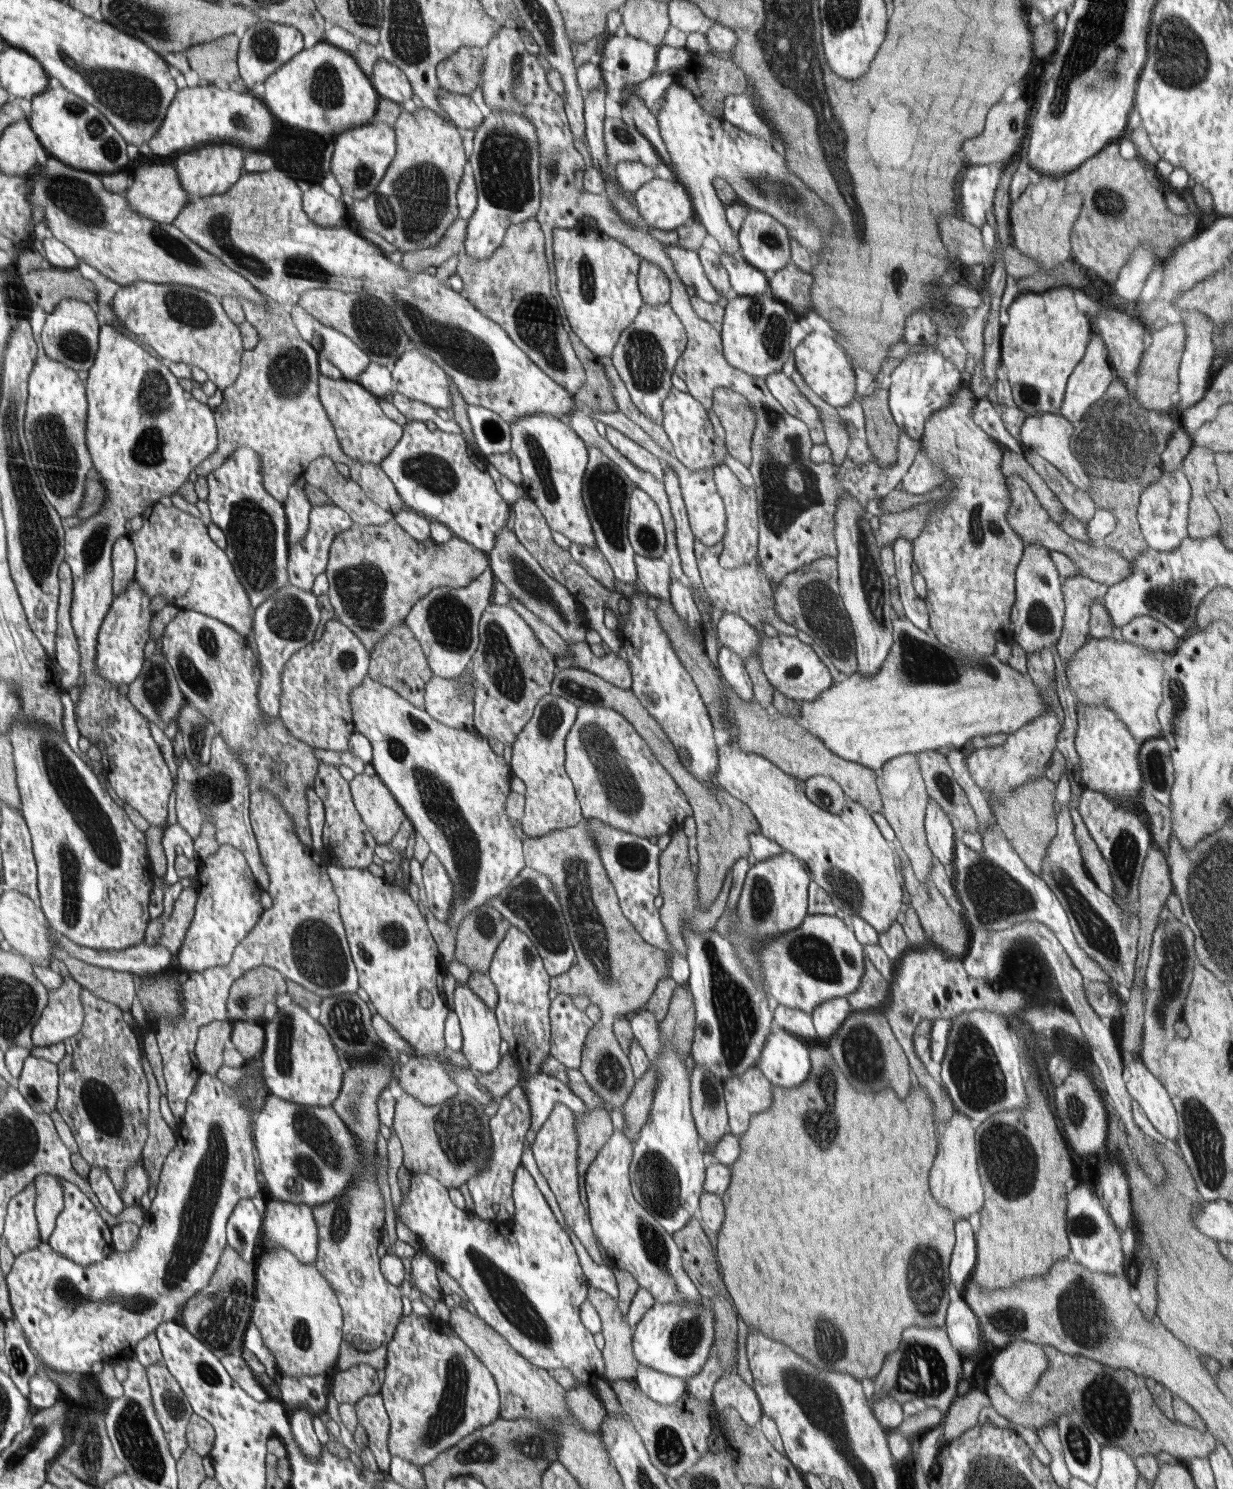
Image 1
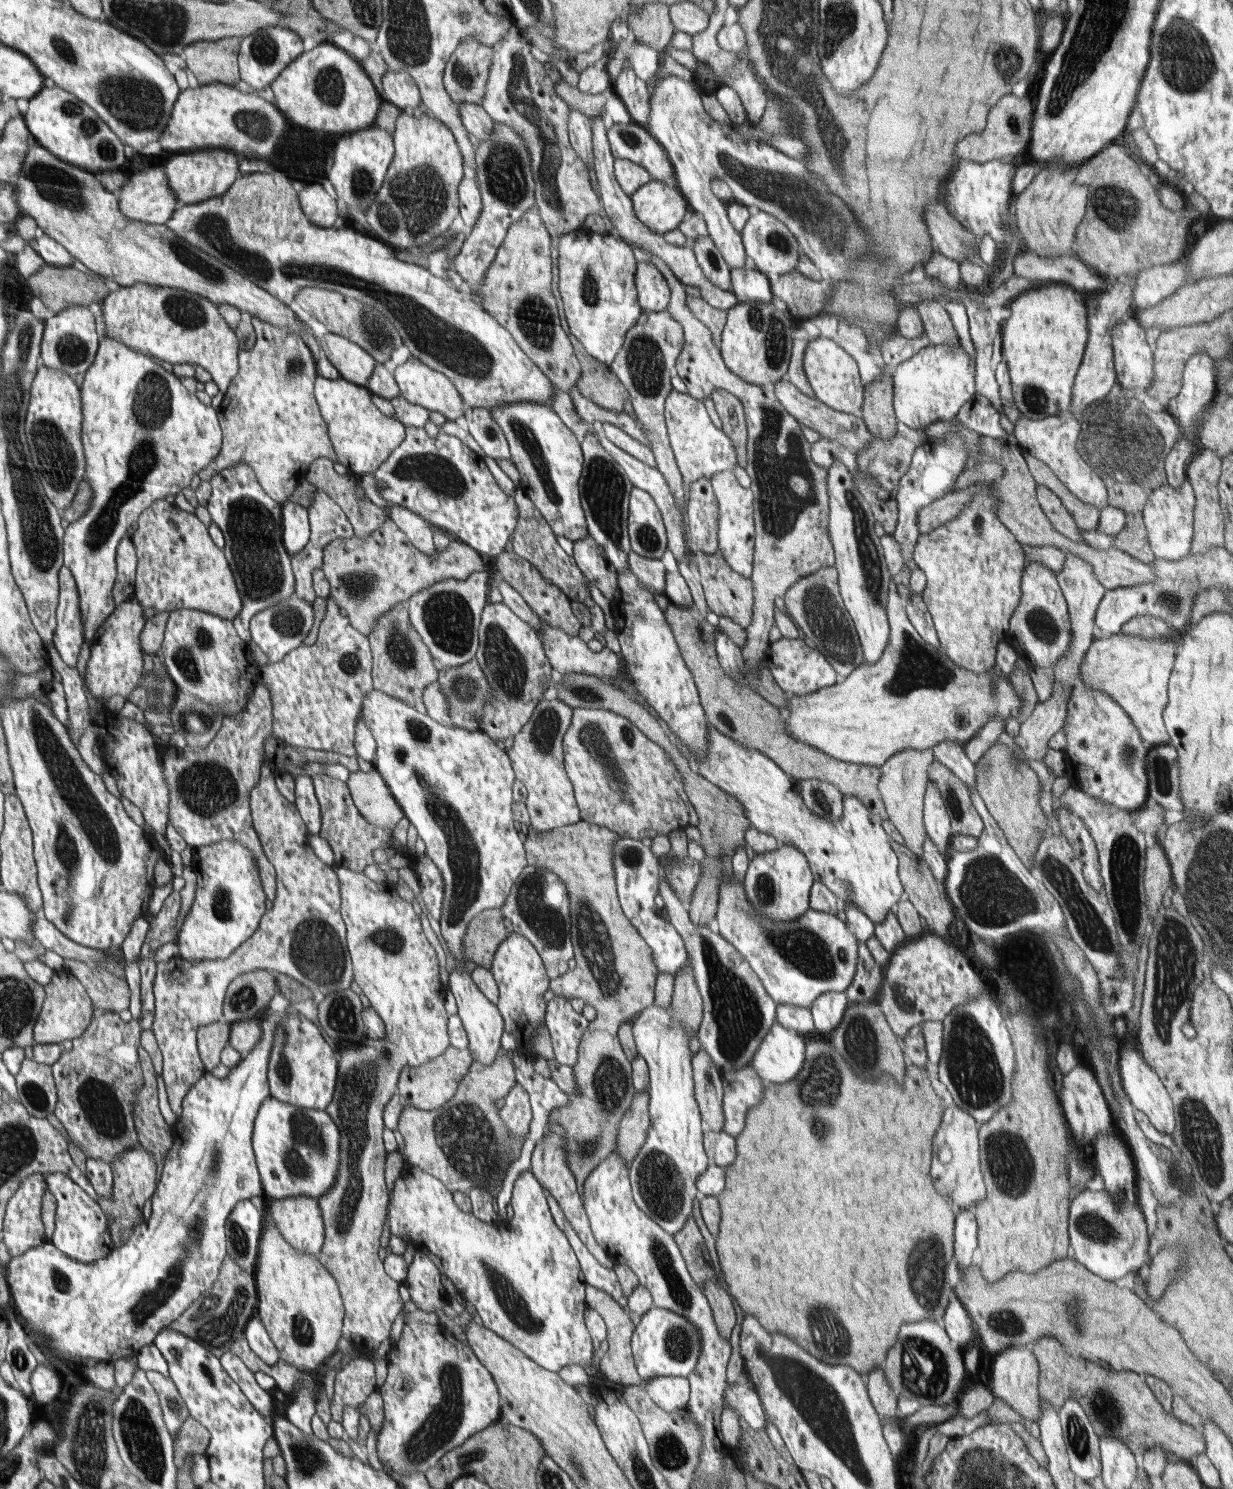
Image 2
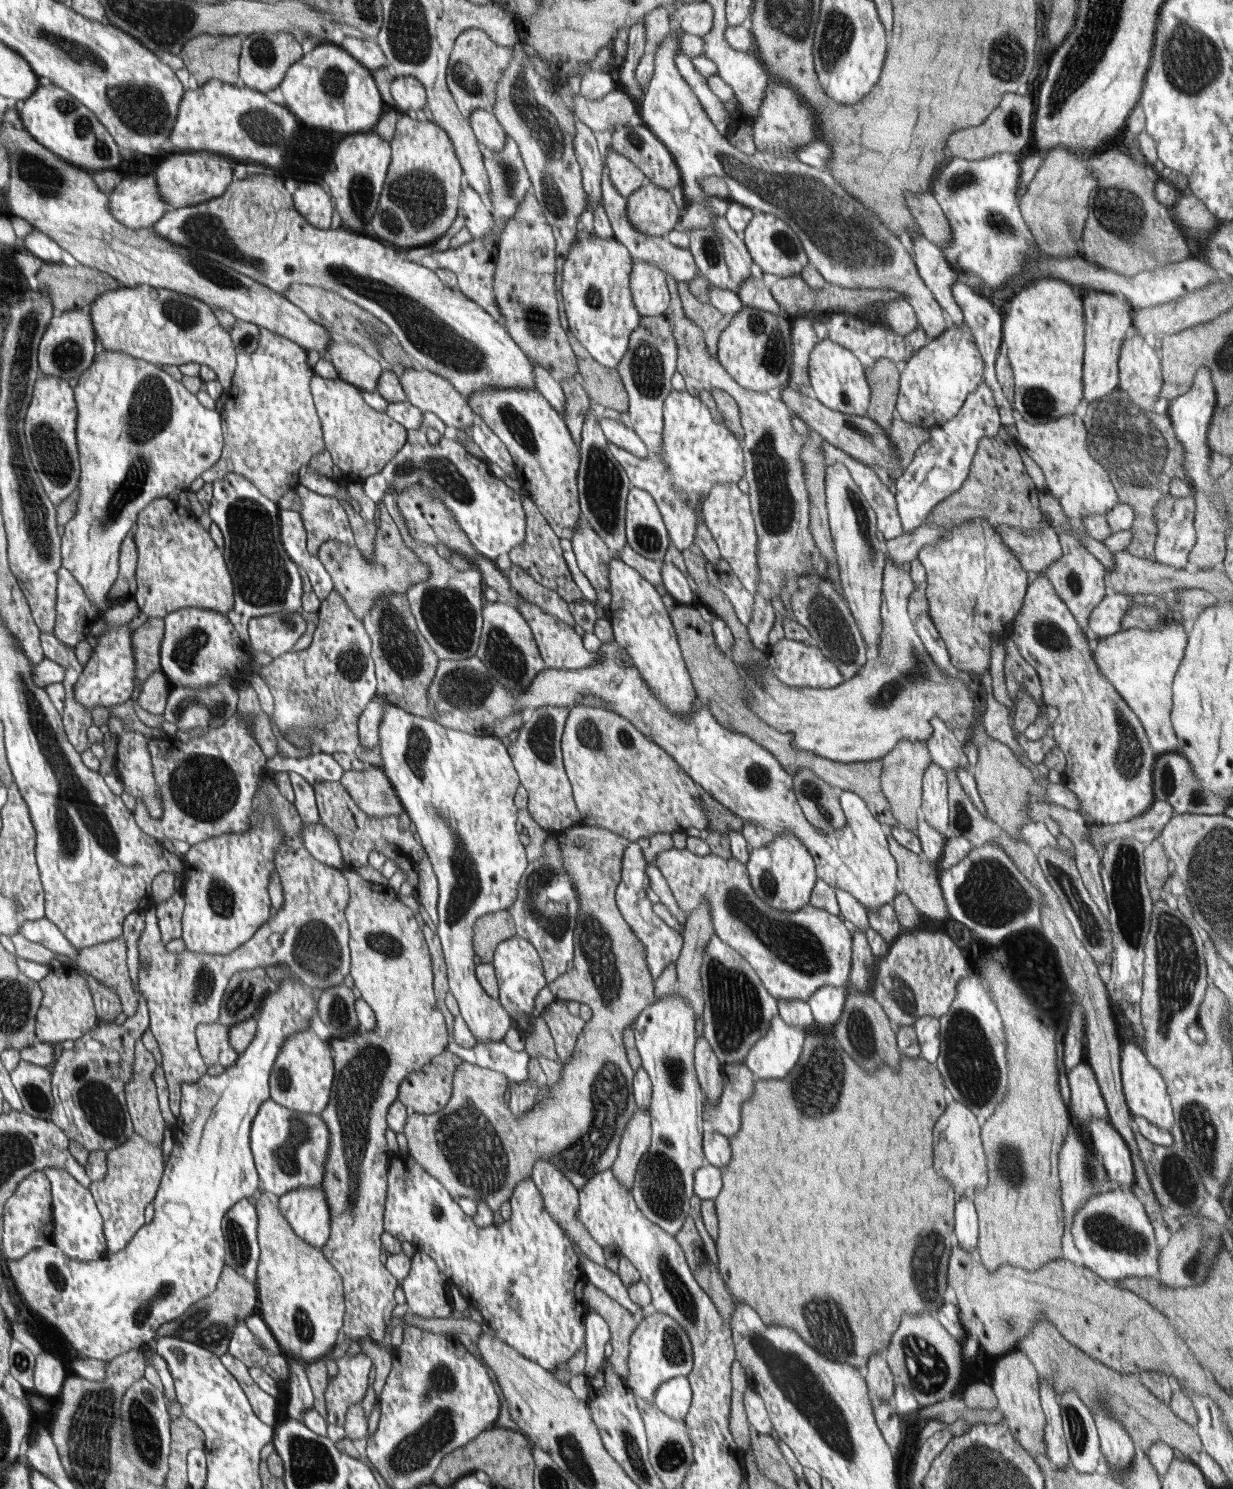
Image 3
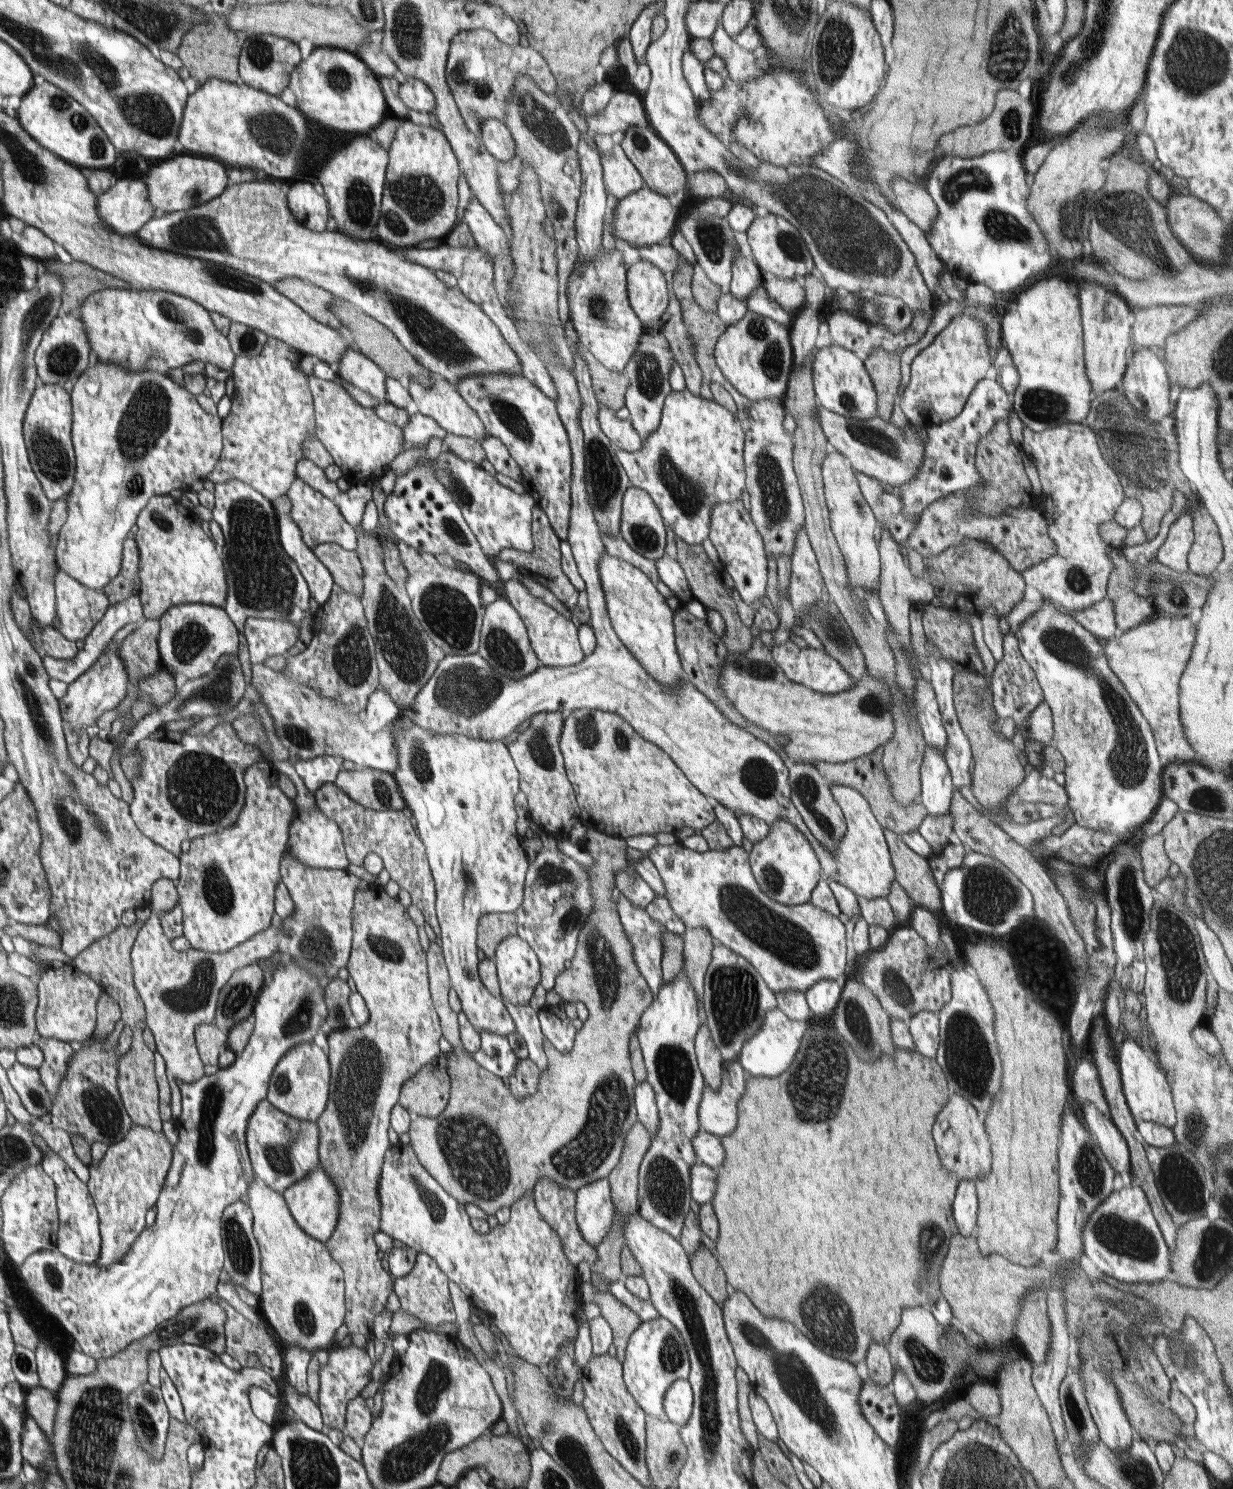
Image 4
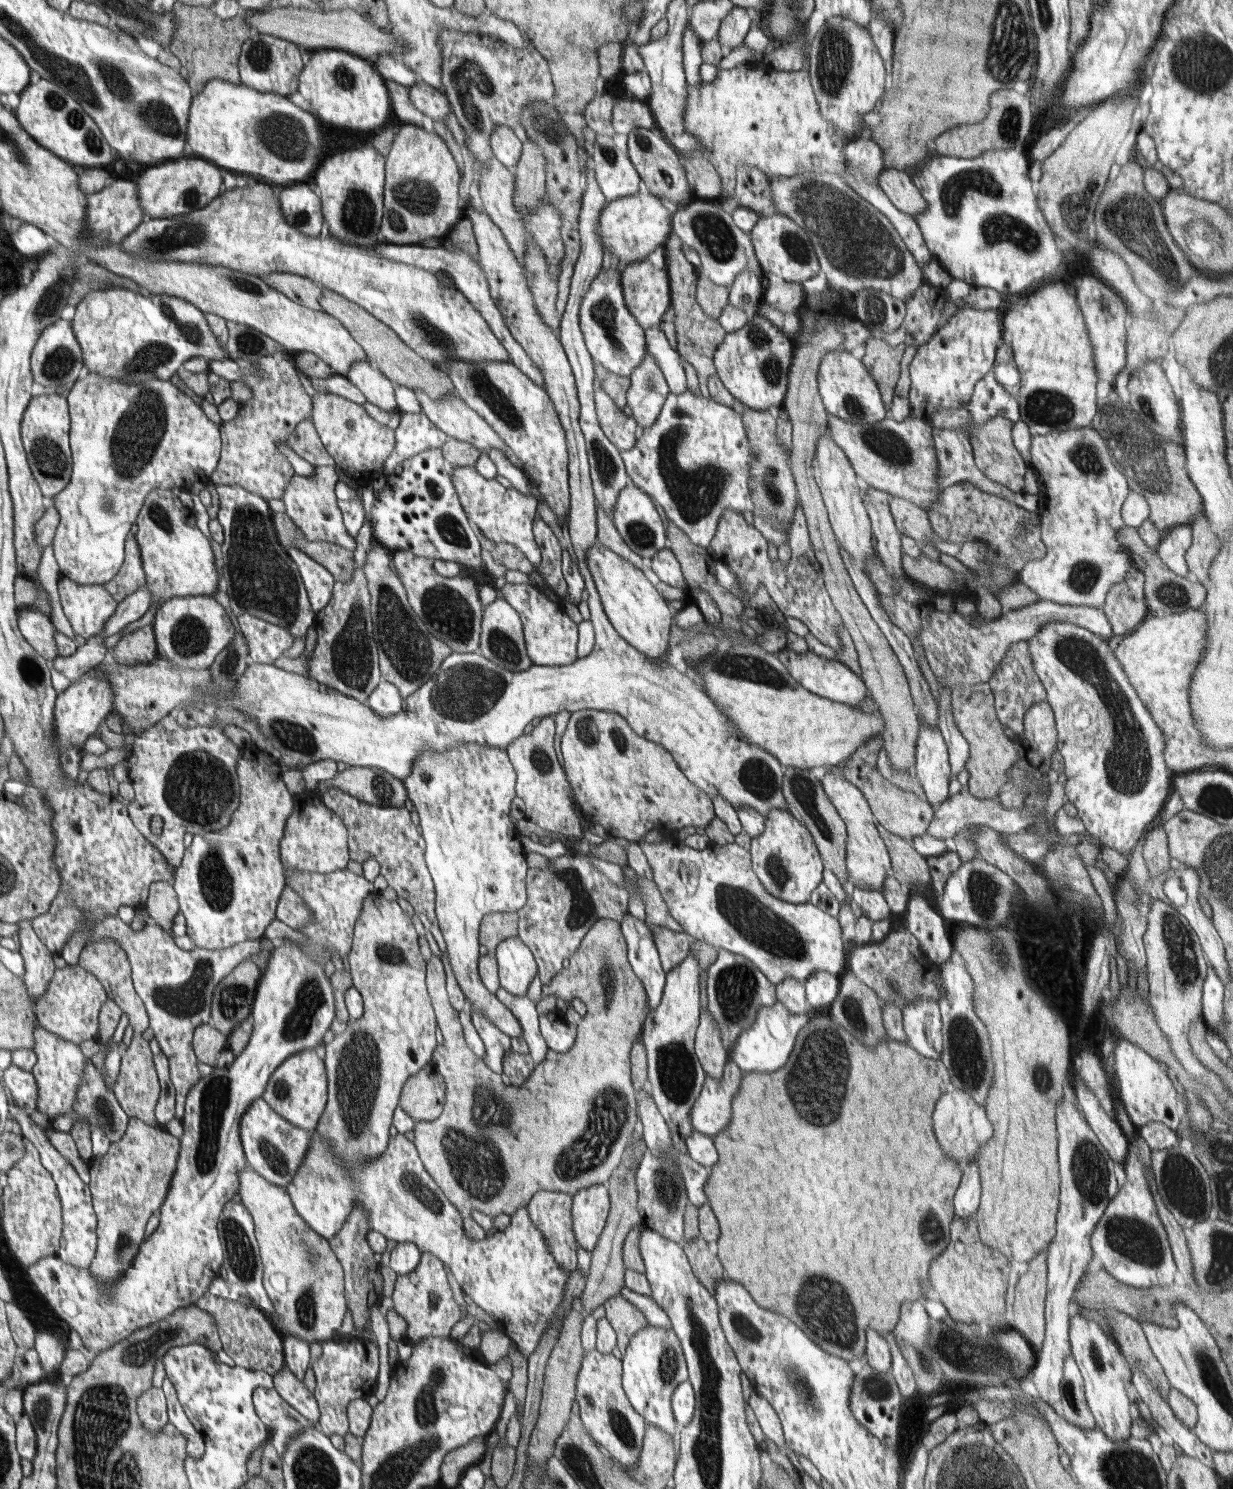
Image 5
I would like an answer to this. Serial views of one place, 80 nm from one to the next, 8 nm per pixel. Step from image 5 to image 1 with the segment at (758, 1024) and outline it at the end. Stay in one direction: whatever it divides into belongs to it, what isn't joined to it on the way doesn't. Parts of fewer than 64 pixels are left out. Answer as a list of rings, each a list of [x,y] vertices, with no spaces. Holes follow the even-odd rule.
[[[782,1028],[769,1034],[756,1064],[772,1086],[784,1088],[796,1088],[806,1082],[811,1066],[806,1044]]]

